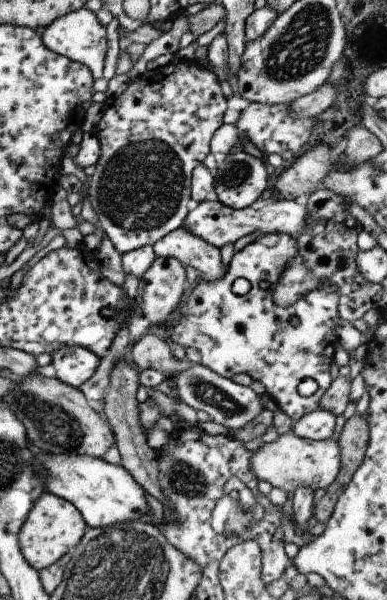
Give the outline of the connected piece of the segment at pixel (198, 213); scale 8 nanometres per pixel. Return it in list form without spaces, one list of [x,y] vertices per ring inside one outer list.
[[[210,197],[188,211],[182,225],[189,233],[201,237],[203,241],[219,250],[226,244],[233,244],[237,239],[257,232],[263,235],[266,233],[286,233],[292,238],[299,237],[299,233],[307,231],[309,213],[305,211],[303,201],[275,200],[275,203],[267,203],[267,205],[261,205],[257,209],[247,206],[234,210]]]

